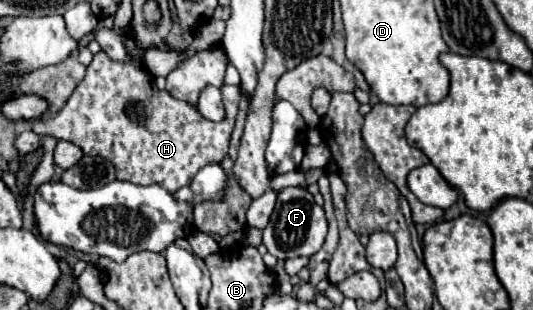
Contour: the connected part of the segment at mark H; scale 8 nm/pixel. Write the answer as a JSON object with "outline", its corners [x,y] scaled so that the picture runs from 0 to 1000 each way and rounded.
{"outline":[[[186,165],[163,216],[156,261],[148,268],[148,281],[141,281],[137,306],[122,332],[122,345],[92,390],[62,390],[58,416],[69,435],[99,435],[107,448],[133,455],[148,468],[159,500],[182,500],[208,519],[216,532],[223,584],[242,584],[257,597],[295,590],[310,616],[328,623],[332,610],[355,597],[373,545],[381,545],[392,526],[411,526],[426,500],[430,442],[437,423],[437,390],[454,300],[448,274],[418,274],[415,300],[426,377],[413,394],[392,390],[355,332],[321,313],[313,294],[298,294],[291,274],[291,248],[276,223],[265,229],[265,216],[253,216],[246,203],[208,197],[197,165]]]}

